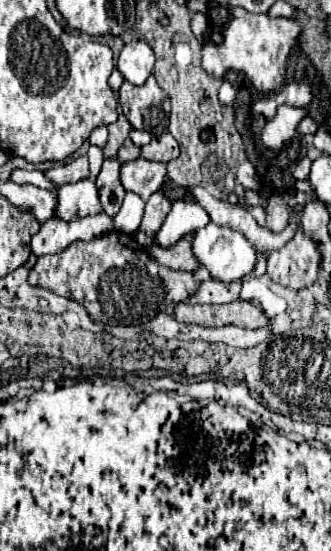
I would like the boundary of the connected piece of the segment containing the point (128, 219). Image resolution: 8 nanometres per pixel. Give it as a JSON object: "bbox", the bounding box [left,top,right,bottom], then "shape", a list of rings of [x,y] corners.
{"bbox":[114,192,144,234],"shape":[[[126,192],[122,208],[114,216],[114,228],[128,234],[136,234],[136,230],[140,228],[142,216],[144,216],[144,200],[138,194]]]}

